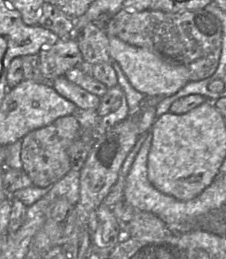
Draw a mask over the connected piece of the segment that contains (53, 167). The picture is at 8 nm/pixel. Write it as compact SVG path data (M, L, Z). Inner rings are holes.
M70 115L60 117L50 125L31 131L22 138L22 169L29 176L33 185L40 188L51 187L70 172L71 162L68 150L79 138L81 130L78 120Z

